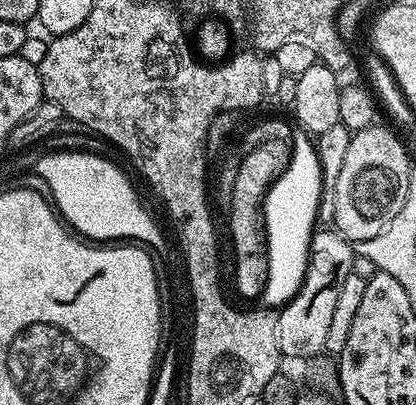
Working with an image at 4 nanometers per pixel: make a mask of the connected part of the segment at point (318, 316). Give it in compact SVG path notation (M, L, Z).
M316 229L308 246L308 268L302 285L290 302L279 308L276 317L278 349L285 360L308 359L321 354L326 345L326 332L338 302L338 293L346 277L352 275L352 263L356 259L353 244L335 229Z

